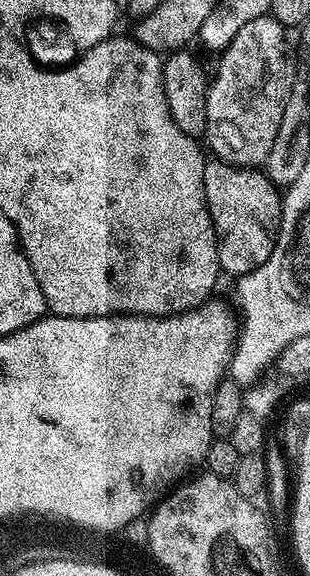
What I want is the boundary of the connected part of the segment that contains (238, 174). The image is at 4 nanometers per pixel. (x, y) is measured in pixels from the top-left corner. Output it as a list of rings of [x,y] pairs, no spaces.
[[[210,159],[204,167],[204,195],[218,240],[219,270],[231,273],[234,279],[254,273],[270,258],[278,238],[283,198],[279,186],[272,184],[261,168]]]

